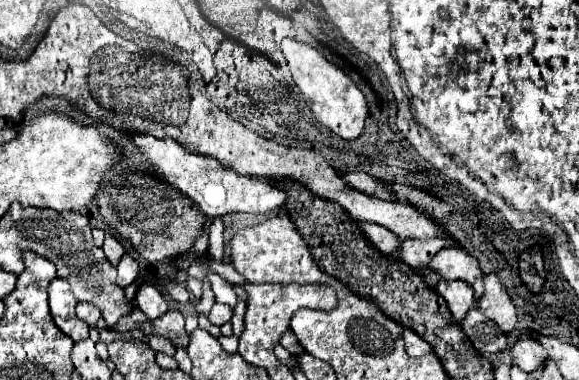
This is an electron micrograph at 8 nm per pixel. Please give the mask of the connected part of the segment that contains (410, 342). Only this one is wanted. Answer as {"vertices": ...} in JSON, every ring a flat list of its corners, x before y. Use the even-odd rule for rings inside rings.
{"vertices":[[404,329,404,343,406,343,406,353,410,357,420,357,420,355,432,351,432,347,428,343,424,343,418,337,418,333,414,333,412,329]]}

